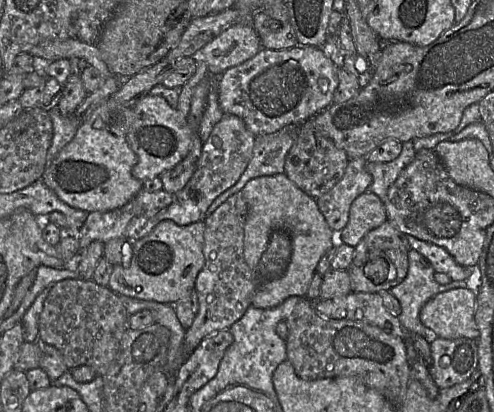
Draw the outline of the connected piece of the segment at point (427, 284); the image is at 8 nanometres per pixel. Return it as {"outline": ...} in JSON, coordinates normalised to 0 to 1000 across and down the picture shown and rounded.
{"outline":[[[838,604],[826,609],[828,648],[820,677],[798,694],[789,709],[808,731],[812,740],[812,762],[808,777],[816,794],[848,816],[854,816],[864,830],[874,830],[887,816],[868,796],[860,794],[850,777],[850,755],[864,731],[893,709],[913,701],[947,699],[945,682],[915,682],[907,692],[891,692],[879,677],[881,655],[872,638]]]}

